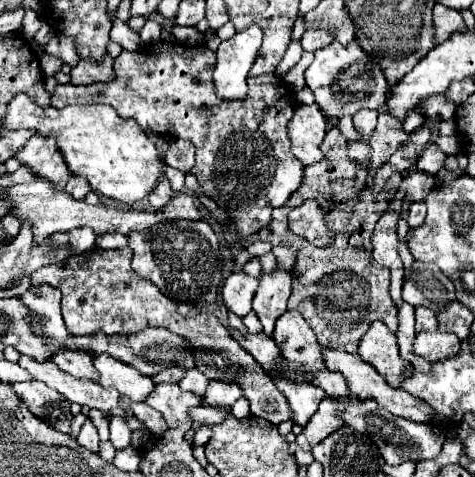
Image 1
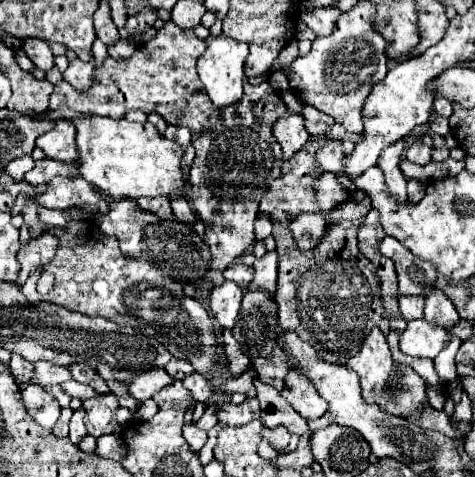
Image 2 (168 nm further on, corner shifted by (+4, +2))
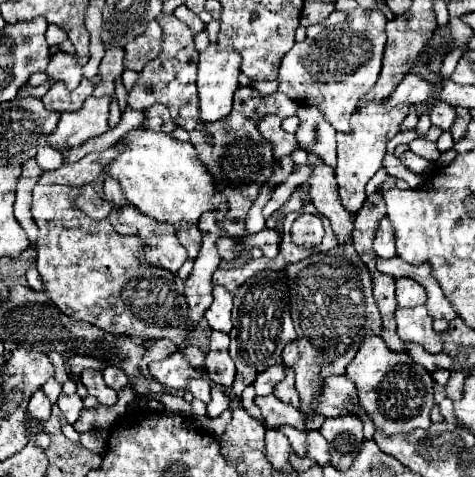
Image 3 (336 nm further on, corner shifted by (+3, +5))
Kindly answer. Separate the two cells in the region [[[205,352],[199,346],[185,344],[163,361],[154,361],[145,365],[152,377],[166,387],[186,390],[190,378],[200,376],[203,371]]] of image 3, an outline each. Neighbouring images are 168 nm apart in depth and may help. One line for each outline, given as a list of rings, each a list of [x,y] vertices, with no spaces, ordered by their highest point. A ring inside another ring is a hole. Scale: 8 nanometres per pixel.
[[[185,344],[183,348],[180,349],[183,358],[186,358],[187,364],[198,369],[203,366],[203,361],[205,358],[205,352],[199,346]]]
[[[180,349],[163,361],[154,361],[145,365],[145,368],[160,384],[176,390],[186,390],[189,379],[200,376],[204,369],[203,367],[196,369],[187,364]]]

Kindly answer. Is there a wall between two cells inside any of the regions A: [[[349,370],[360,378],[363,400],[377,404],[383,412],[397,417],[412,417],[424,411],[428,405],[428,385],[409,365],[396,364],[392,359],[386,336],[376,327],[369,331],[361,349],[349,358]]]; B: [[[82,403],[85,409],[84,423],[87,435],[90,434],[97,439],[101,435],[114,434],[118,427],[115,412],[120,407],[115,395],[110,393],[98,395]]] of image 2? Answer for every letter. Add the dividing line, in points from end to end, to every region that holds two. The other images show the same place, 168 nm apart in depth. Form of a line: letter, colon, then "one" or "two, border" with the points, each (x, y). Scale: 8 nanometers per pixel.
A: one
B: one

